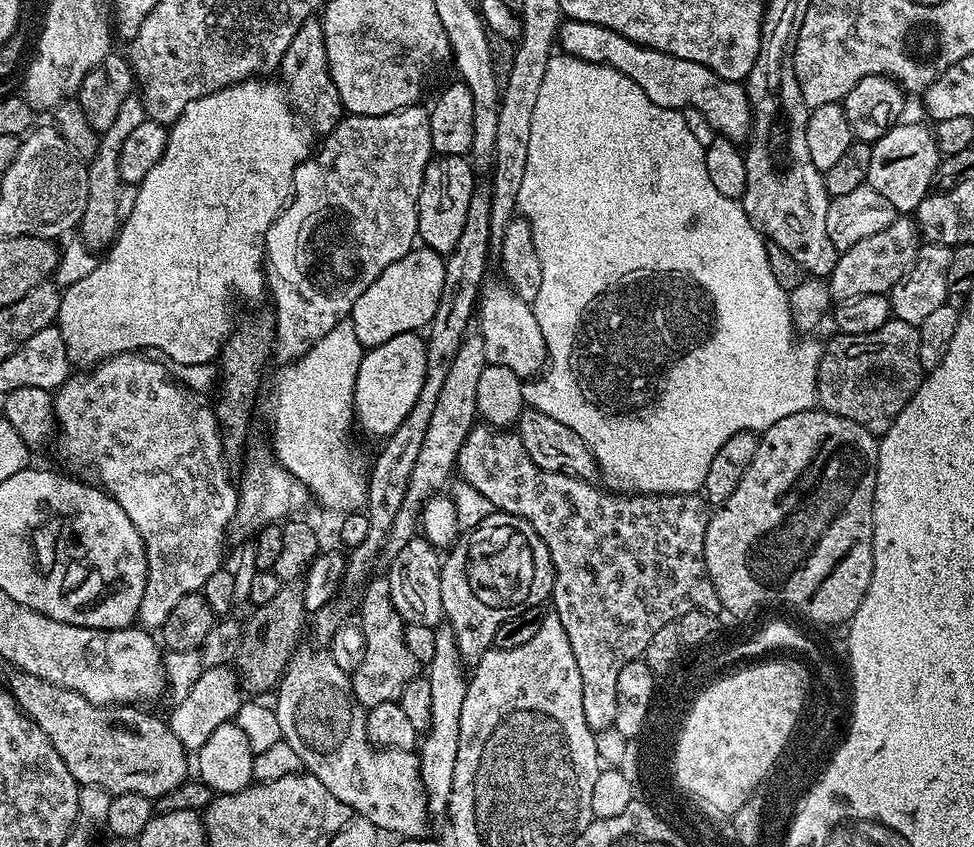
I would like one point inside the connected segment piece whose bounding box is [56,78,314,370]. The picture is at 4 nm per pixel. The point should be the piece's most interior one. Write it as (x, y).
(196, 234)

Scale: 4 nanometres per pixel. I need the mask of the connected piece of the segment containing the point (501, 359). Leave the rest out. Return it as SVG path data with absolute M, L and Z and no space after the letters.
M499 283L483 293L478 306L478 331L484 341L488 364L506 366L506 370L514 370L514 374L521 378L539 377L548 362L542 326L538 326L538 318L534 318L531 303L518 298L518 294L514 294L514 290L507 283Z

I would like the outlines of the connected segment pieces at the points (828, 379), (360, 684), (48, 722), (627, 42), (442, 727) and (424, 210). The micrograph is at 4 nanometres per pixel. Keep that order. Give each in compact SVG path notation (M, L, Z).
M898 319L887 320L870 334L836 334L819 353L816 399L823 411L846 418L873 434L887 432L916 396L926 375L918 358L919 327Z
M371 579L366 586L364 601L360 604L358 622L364 627L366 634L366 658L362 658L362 666L351 673L352 689L356 700L363 708L370 709L382 706L382 702L397 702L402 690L421 671L420 665L410 654L410 646L406 639L406 625L392 601L392 594L387 579Z
M17 671L6 681L6 687L16 699L16 705L50 738L54 750L66 762L66 770L74 774L77 784L93 784L104 788L112 796L118 794L142 794L153 798L161 797L179 789L188 776L189 753L178 742L171 728L163 719L151 716L148 712L139 712L136 706L105 706L92 704L82 694L69 688L46 682L37 676Z
M565 19L559 27L558 44L567 55L577 56L580 60L594 62L595 64L605 64L630 78L650 98L650 102L658 102L658 106L667 108L693 108L702 114L710 122L710 126L725 140L744 142L752 134L752 107L748 101L748 90L743 83L734 80L723 80L714 70L702 66L698 62L690 62L686 58L674 58L665 52L659 52L653 48L646 48L642 44L636 44L630 38L610 30L606 26L598 26L594 22L578 22L577 20Z
M437 631L436 641L438 646L434 650L434 658L426 665L426 675L430 682L432 722L428 725L426 735L419 745L418 755L420 757L420 776L424 782L424 790L428 793L428 811L433 817L440 815L443 817L448 811L448 799L452 797L454 766L458 758L458 734L462 718L462 704L466 702L469 677L466 672L464 676L466 664L451 631Z
M433 155L428 161L418 198L420 213L416 227L423 247L449 254L458 246L458 240L462 238L462 230L466 226L467 211L470 210L470 198L478 187L475 174L477 175L473 165L462 156Z

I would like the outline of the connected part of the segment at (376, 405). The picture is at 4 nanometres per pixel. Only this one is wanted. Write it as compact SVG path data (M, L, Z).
M414 332L398 334L398 338L390 338L390 342L382 346L367 349L356 379L354 416L359 427L361 424L370 435L379 438L387 438L398 430L422 394L427 366L428 346L425 337Z

